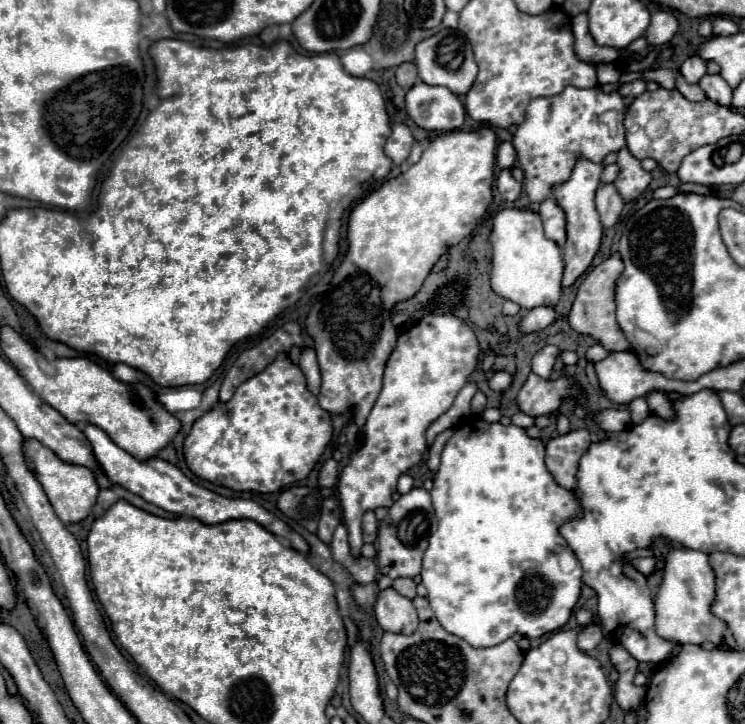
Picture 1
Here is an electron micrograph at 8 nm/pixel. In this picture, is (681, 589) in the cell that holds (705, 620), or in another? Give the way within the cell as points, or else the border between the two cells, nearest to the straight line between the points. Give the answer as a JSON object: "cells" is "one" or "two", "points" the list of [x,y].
{"cells":"one","points":[[694,606]]}

